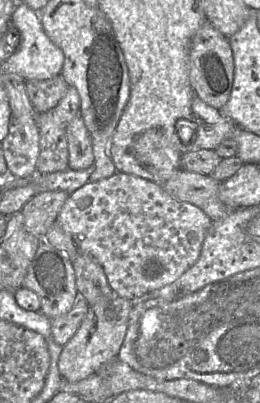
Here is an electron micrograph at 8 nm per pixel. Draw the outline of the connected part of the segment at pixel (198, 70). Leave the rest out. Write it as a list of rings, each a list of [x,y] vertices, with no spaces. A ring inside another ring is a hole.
[[[205,21],[195,34],[189,54],[190,81],[196,97],[221,110],[230,98],[234,80],[234,59],[229,38]]]

